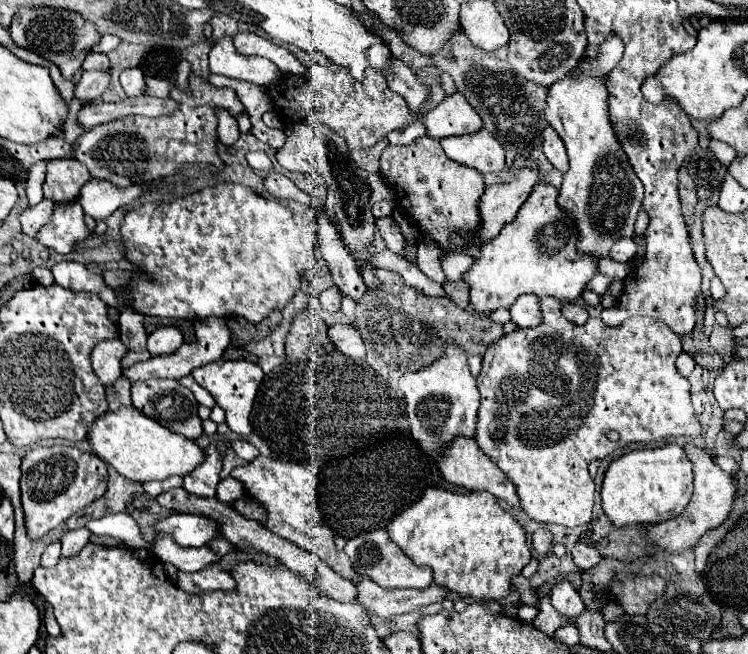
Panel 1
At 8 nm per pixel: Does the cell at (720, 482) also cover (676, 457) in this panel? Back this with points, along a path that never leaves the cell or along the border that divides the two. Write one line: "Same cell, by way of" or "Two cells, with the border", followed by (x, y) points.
Two cells, with the border (646, 527), (649, 524), (657, 525), (658, 523), (678, 517), (678, 515), (684, 512), (692, 498), (694, 490), (693, 463), (688, 457), (684, 446)

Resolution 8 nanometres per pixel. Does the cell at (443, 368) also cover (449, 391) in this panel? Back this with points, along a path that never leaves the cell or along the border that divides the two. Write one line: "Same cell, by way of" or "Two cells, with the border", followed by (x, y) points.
Same cell, by way of (449, 379)

